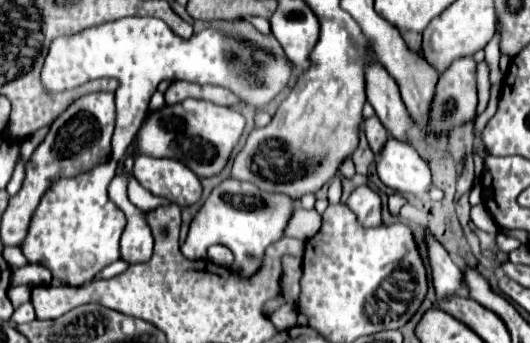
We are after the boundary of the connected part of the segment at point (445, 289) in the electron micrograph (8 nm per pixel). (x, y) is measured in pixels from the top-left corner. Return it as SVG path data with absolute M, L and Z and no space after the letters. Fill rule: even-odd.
M428 230L424 232L424 242L426 242L426 252L428 252L428 260L430 260L436 296L438 298L454 296L464 286L462 270L456 266L456 262L448 256L444 246Z

